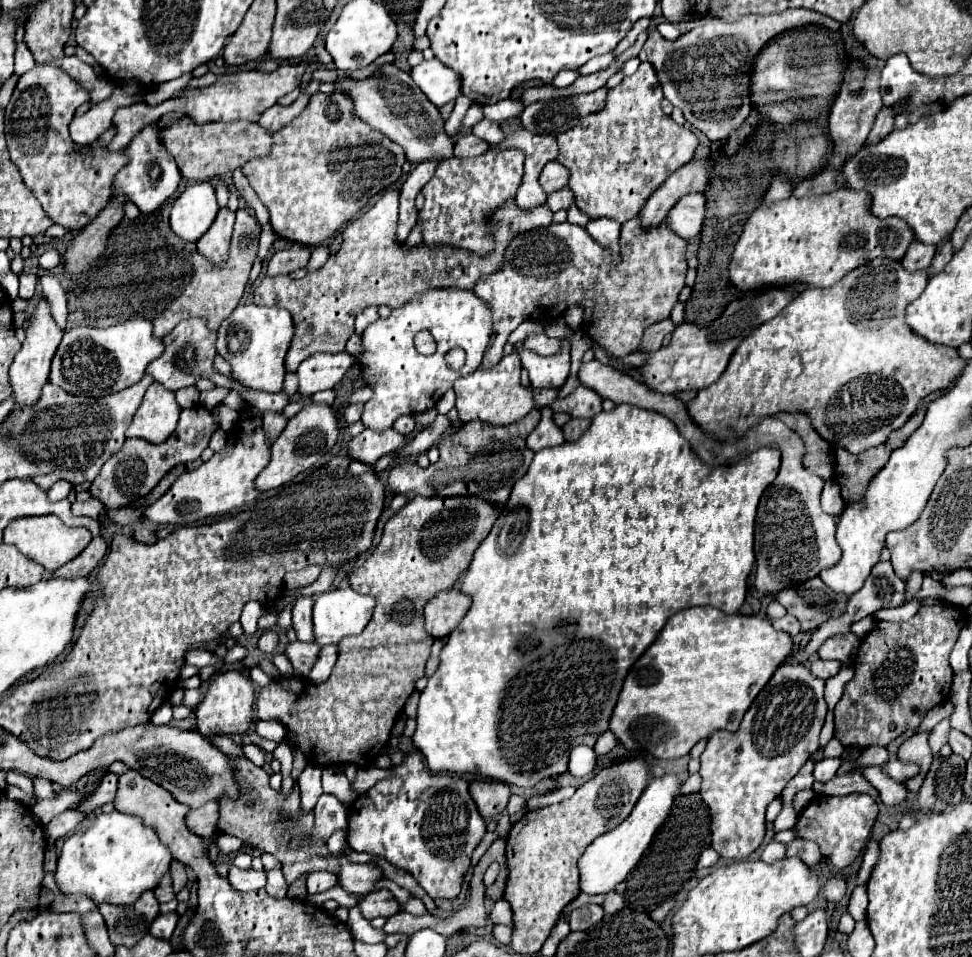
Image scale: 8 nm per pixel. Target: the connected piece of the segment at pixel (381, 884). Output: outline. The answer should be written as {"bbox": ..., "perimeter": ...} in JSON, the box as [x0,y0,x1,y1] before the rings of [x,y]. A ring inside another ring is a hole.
{"bbox":[375,878,413,903],"perimeter":[[[383,878],[377,882],[377,885],[375,887],[375,890],[379,890],[382,888],[389,889],[395,898],[399,901],[399,903],[405,903],[407,902],[413,895],[405,890],[404,888],[401,888],[396,883],[394,883],[392,880],[389,880],[387,878]]]}

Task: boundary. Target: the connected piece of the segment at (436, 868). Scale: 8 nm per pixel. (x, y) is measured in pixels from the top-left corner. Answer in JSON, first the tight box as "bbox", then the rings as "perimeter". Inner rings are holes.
{"bbox":[347,751,485,899],"perimeter":[[[419,751],[405,755],[401,765],[391,767],[391,775],[359,795],[347,813],[347,843],[355,851],[379,855],[411,873],[433,899],[455,899],[461,893],[471,853],[485,835],[485,821],[473,807],[467,781],[431,775]]]}

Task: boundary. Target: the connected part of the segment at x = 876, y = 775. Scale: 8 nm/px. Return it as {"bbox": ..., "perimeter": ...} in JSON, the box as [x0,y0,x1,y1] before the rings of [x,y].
{"bbox":[853,767,907,805],"perimeter":[[[863,767],[863,769],[853,769],[853,771],[859,771],[875,789],[879,789],[880,799],[884,804],[896,805],[907,800],[905,783],[893,781],[879,767]]]}

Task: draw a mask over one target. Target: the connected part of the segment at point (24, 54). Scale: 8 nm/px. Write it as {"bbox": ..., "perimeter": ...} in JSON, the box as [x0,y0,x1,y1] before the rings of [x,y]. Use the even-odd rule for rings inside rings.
{"bbox":[15,43,35,77],"perimeter":[[[21,43],[21,45],[17,47],[17,51],[15,51],[15,75],[21,77],[21,75],[25,75],[27,71],[31,71],[33,67],[35,67],[35,59],[33,59],[31,51]]]}

